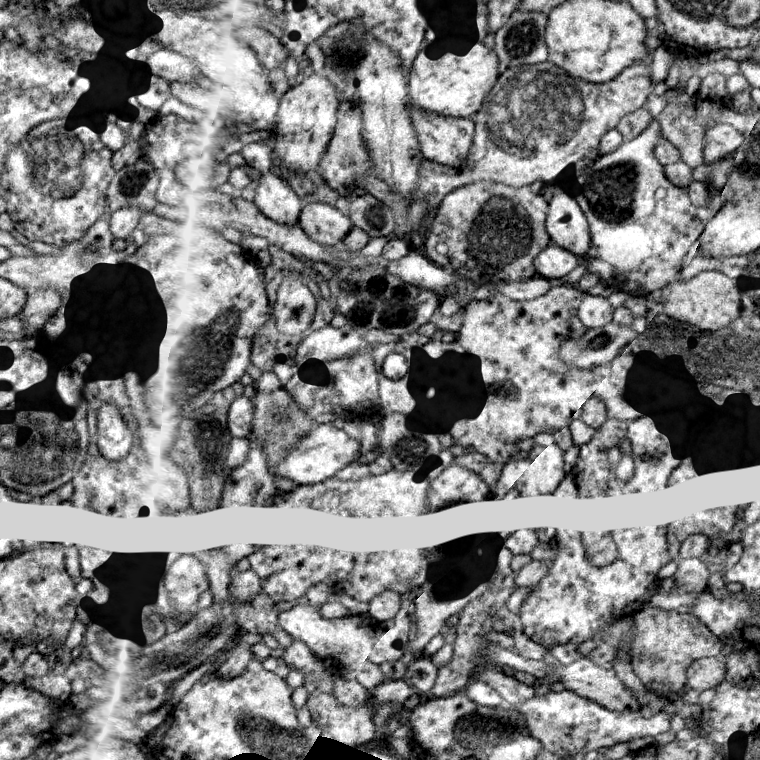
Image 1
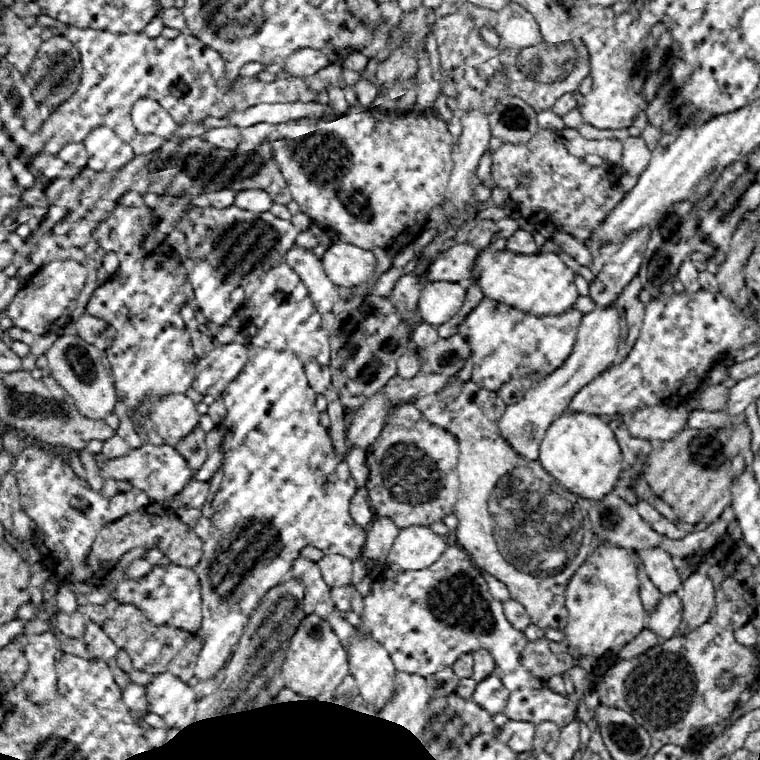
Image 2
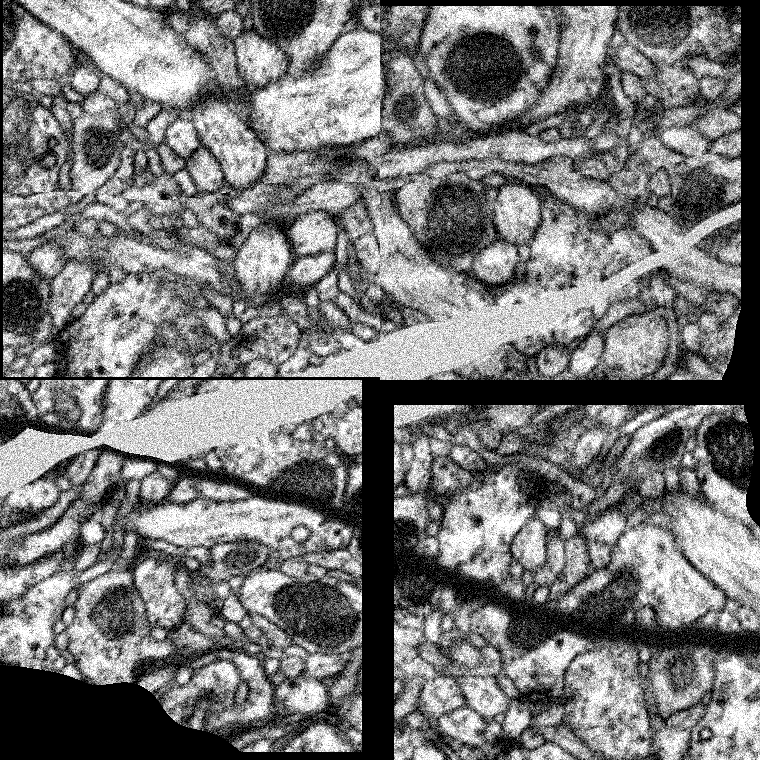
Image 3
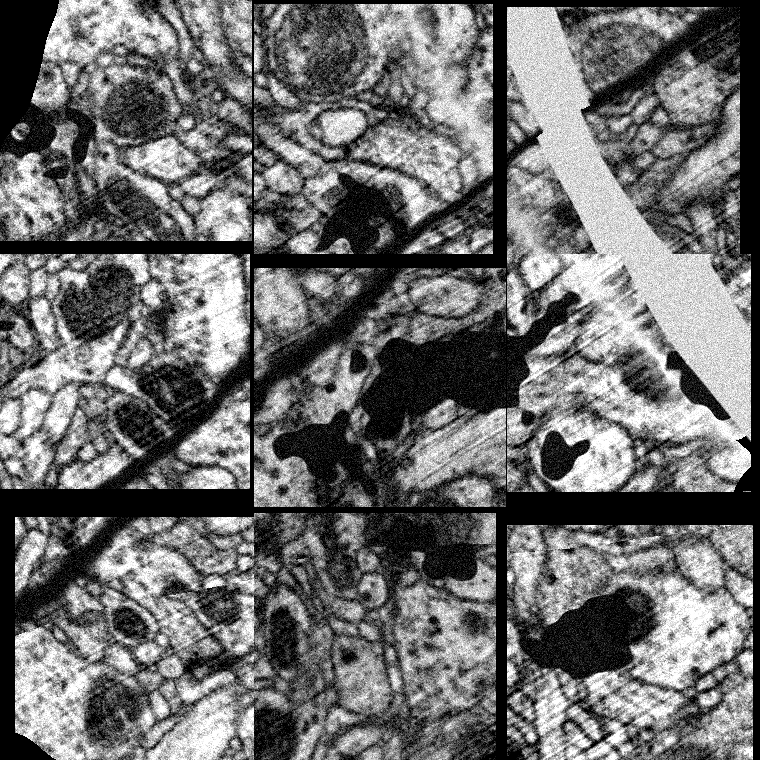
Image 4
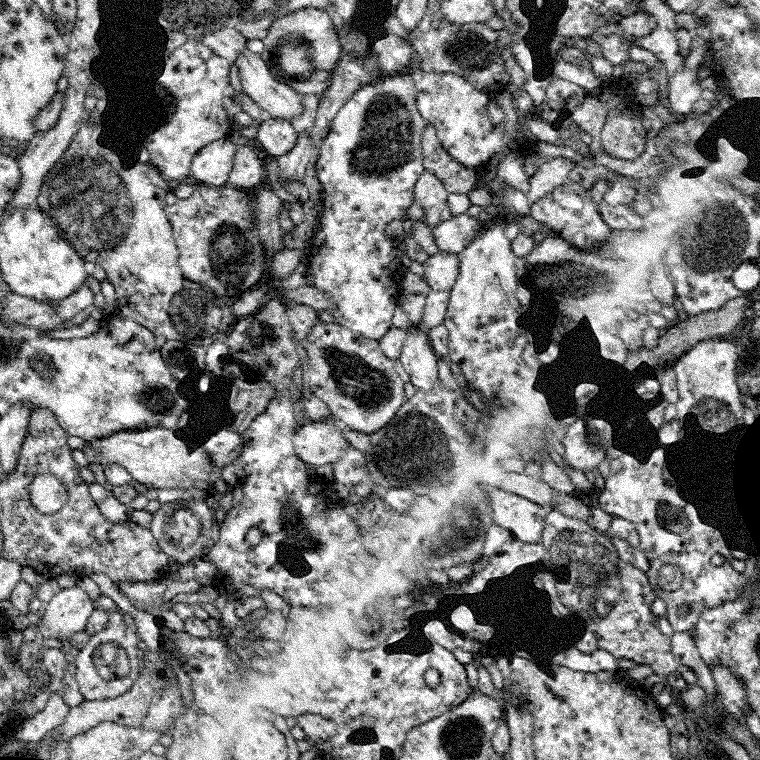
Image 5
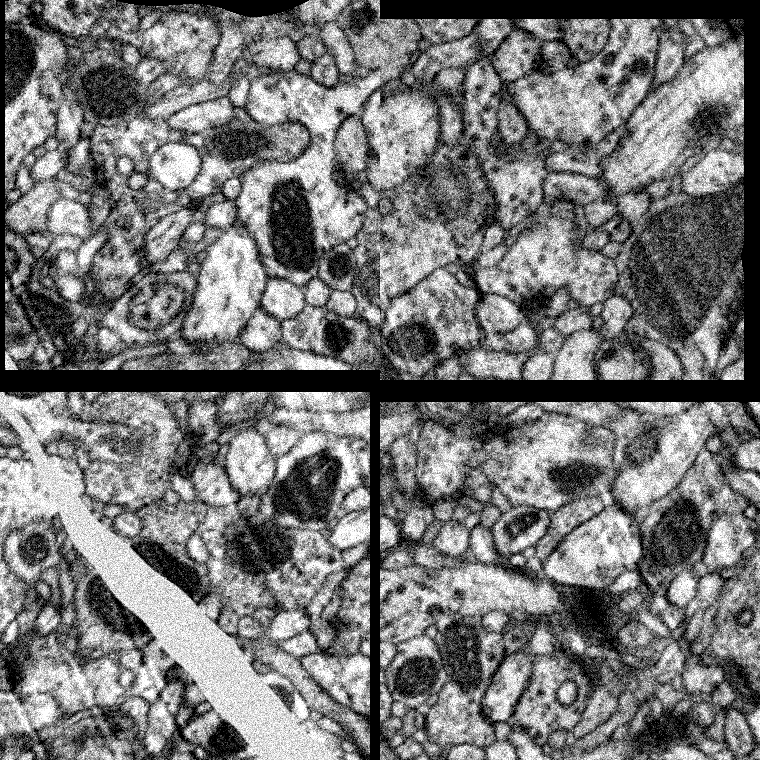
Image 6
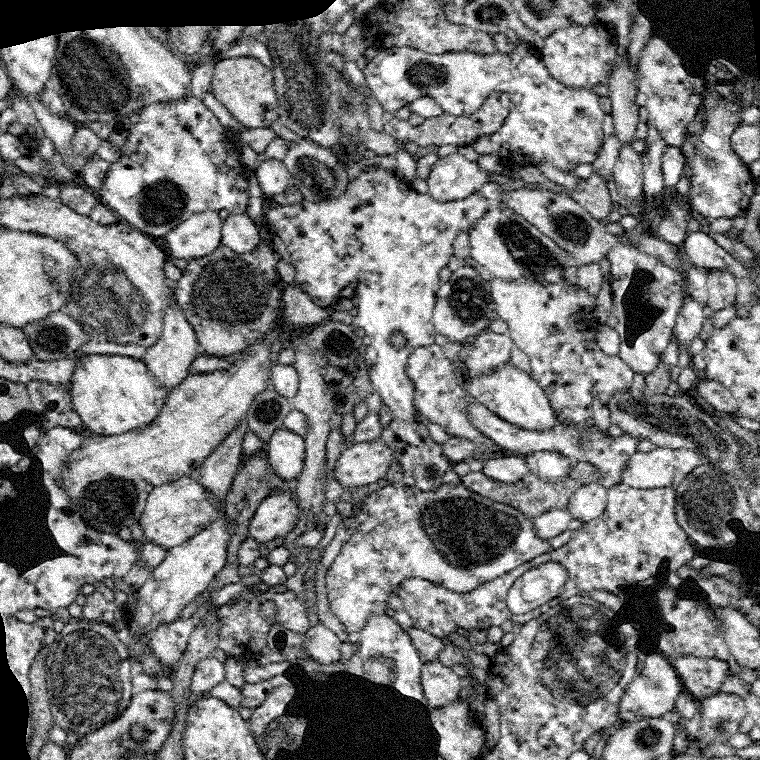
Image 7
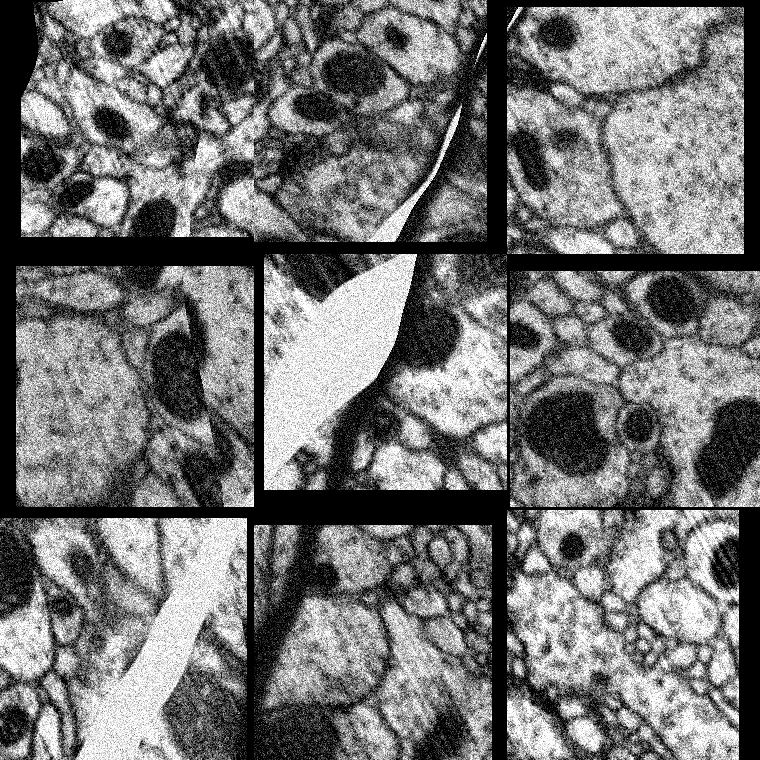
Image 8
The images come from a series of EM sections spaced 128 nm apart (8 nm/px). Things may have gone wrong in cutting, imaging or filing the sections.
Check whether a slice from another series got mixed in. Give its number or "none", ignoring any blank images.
8

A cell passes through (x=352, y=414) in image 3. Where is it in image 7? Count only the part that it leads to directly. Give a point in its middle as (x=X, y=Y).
(x=438, y=394)

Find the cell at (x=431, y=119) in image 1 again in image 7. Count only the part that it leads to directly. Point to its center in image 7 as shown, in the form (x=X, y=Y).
(x=169, y=359)

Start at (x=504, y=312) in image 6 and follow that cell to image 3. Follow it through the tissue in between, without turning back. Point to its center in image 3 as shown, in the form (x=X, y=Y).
(x=517, y=215)

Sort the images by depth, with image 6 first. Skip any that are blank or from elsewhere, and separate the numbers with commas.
6, 5, 2, 1, 7, 4, 3

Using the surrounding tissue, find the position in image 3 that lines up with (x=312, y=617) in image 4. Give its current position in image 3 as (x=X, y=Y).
(x=621, y=435)

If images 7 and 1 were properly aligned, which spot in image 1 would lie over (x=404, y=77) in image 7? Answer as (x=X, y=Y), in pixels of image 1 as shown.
(x=654, y=445)

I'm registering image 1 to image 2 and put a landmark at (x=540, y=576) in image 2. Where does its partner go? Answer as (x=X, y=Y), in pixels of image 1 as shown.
(x=590, y=103)

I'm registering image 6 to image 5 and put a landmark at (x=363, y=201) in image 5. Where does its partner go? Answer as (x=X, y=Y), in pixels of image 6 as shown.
(x=505, y=464)

